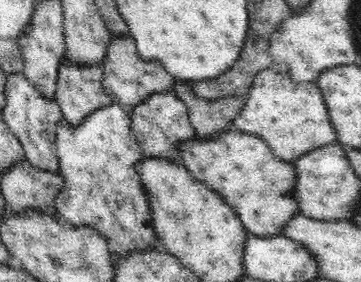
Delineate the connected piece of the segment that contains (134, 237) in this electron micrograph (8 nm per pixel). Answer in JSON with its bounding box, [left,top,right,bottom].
[54,103,161,257]

